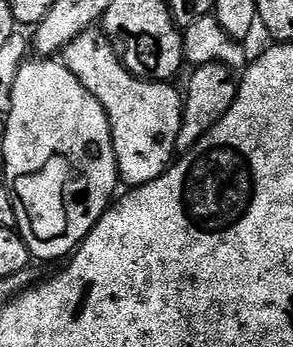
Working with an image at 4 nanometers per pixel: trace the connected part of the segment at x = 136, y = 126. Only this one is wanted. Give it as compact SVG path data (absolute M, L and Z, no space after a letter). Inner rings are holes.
M92 27L77 35L61 54L63 64L81 79L89 91L105 107L111 124L113 151L119 168L119 179L124 186L134 187L153 183L171 168L177 157L175 144L183 122L184 94L165 81L143 81L133 76L115 54L106 33Z

